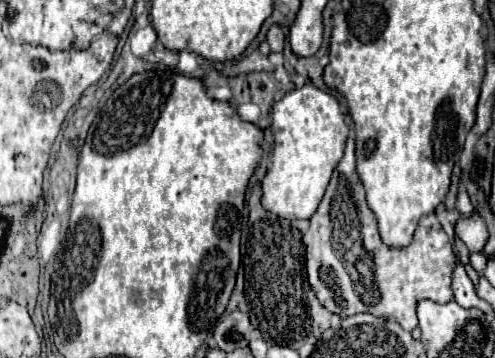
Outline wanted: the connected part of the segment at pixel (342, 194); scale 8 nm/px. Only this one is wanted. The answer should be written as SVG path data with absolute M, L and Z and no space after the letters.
M353 134L347 138L345 156L337 164L337 168L331 176L327 192L325 192L315 216L311 218L309 230L303 234L303 244L305 244L309 284L315 288L321 304L327 310L339 314L341 318L347 318L347 316L353 316L359 312L369 312L369 314L379 316L379 318L391 318L391 320L399 322L405 330L411 332L413 328L417 328L415 310L417 310L417 304L421 300L429 298L429 300L439 302L439 304L447 304L449 300L453 300L451 274L457 266L457 258L455 258L453 248L451 248L447 234L443 230L417 226L413 242L403 250L389 248L381 242L379 232L377 232L375 214L369 210L369 206L365 202L363 184L355 172L355 136Z

